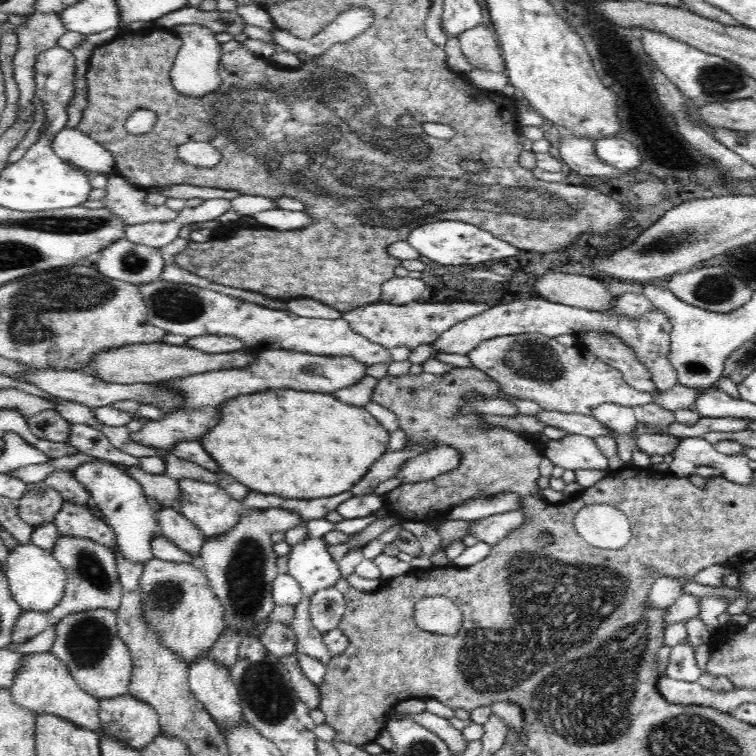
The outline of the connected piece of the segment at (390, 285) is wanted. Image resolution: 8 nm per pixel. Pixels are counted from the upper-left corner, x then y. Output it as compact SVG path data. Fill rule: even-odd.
M392 277L382 286L381 301L394 305L406 305L420 301L426 282L414 278Z

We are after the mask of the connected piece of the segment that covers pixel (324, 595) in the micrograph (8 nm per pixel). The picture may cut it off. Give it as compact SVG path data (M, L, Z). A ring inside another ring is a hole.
M335 586L320 589L310 597L310 619L322 634L339 626L345 610L345 598Z

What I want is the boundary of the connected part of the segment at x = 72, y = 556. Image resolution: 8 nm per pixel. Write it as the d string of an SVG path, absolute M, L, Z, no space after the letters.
M59 534L56 546L51 551L56 560L59 560L60 564L66 569L67 584L64 596L49 612L48 626L44 629L44 632L32 638L32 640L28 640L28 642L22 642L22 644L8 642L6 648L10 650L23 653L51 652L54 640L56 640L56 624L64 616L88 610L98 610L99 608L107 608L117 612L120 608L122 583L118 580L116 555L114 555L112 549L87 538L61 536Z

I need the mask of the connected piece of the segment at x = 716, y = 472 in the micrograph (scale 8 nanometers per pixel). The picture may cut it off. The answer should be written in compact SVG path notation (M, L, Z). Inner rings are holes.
M703 437L682 438L672 452L670 474L677 477L699 474L706 479L722 477L736 484L753 485L755 478L745 450L743 447L742 452L729 455L718 452Z

